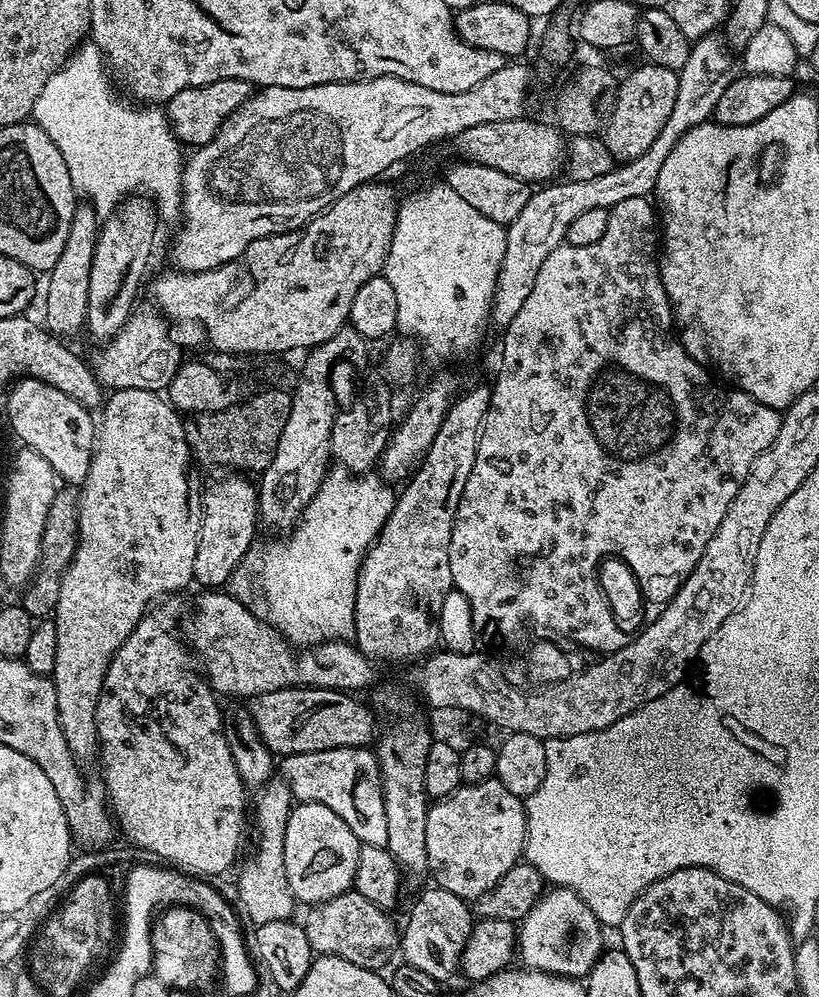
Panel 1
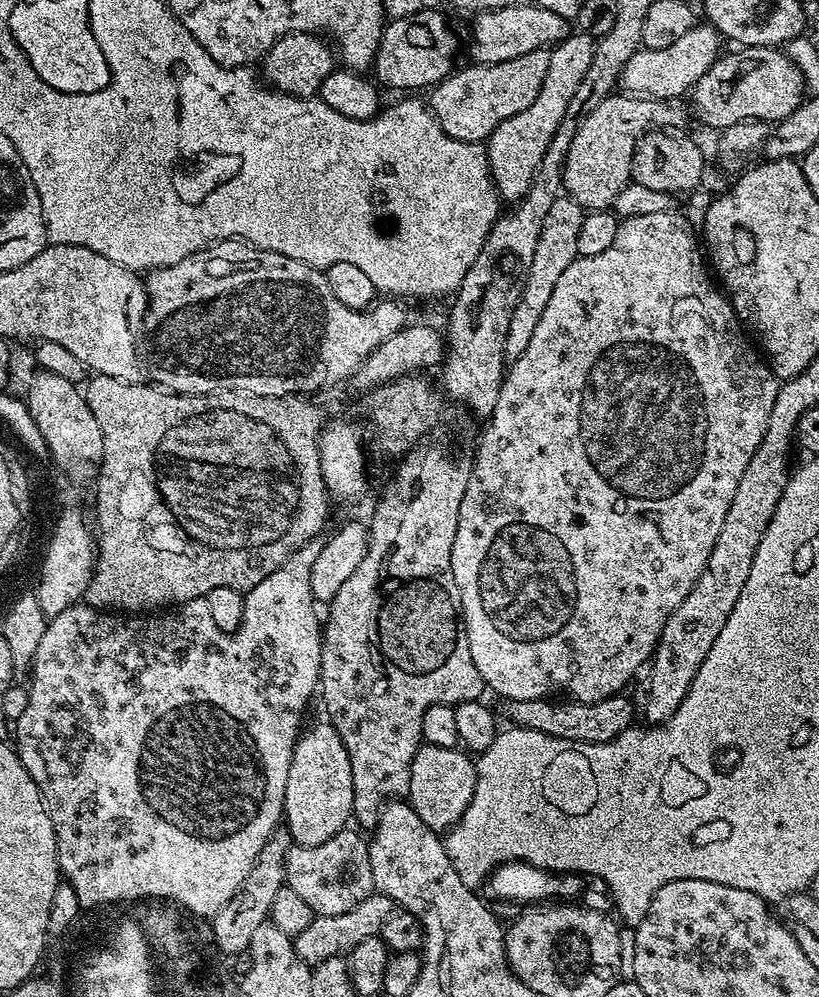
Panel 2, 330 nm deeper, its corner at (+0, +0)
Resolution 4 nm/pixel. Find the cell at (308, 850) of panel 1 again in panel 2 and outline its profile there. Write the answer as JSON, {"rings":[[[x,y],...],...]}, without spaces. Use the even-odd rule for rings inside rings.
{"rings":[[[327,722],[301,731],[290,762],[290,774],[286,778],[283,823],[293,841],[302,846],[322,846],[334,834],[345,831],[353,819],[354,782],[350,774],[350,758],[342,738]]]}

